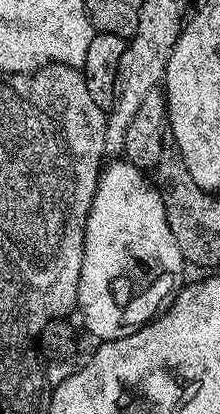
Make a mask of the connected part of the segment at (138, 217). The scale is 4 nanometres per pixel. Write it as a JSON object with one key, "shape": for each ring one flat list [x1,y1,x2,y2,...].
{"shape":[[126,159,112,161,115,161,112,165,107,163,102,166,85,227,77,302,77,313,83,316,84,327,93,336,99,337,100,342,128,337,141,326,154,321,175,300,176,293,185,281,185,262,177,247,177,239,173,239,173,231,165,215,165,203,152,178]]}

